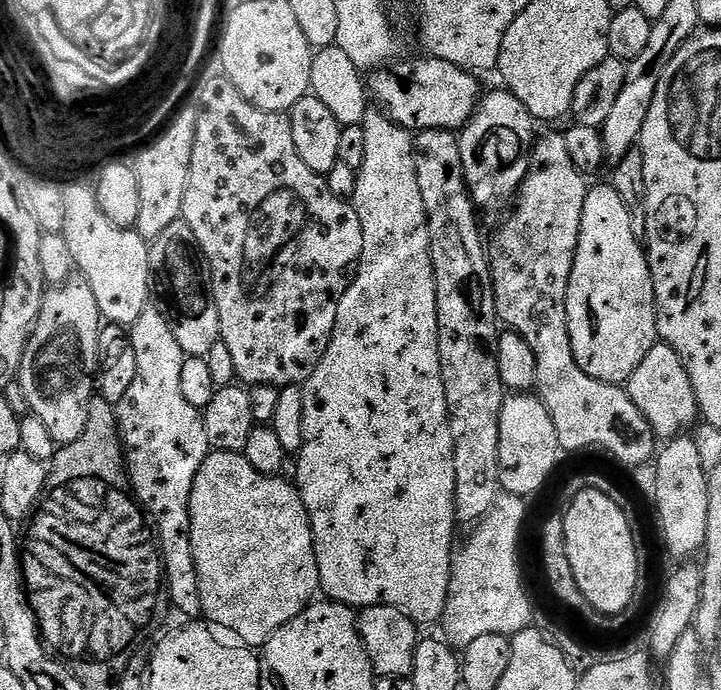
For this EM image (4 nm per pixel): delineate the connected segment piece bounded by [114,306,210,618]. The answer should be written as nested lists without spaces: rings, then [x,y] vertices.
[[[149,306],[142,310],[142,314],[138,314],[138,322],[134,322],[130,326],[132,332],[132,344],[130,351],[134,354],[134,358],[138,362],[138,374],[134,374],[134,383],[130,385],[130,390],[126,390],[126,395],[122,397],[122,402],[114,405],[116,410],[116,421],[120,424],[120,439],[124,442],[124,458],[128,469],[128,478],[132,482],[132,488],[136,491],[136,499],[140,502],[140,507],[144,509],[149,521],[154,525],[154,531],[162,557],[162,576],[166,581],[166,596],[172,599],[172,604],[181,612],[182,615],[188,616],[184,618],[196,618],[204,611],[202,606],[202,598],[198,590],[198,570],[194,566],[194,550],[192,549],[192,539],[190,538],[190,490],[194,486],[194,478],[198,474],[198,470],[202,466],[202,462],[208,457],[210,451],[208,447],[208,439],[206,438],[206,426],[201,409],[190,406],[190,402],[186,402],[185,396],[182,394],[182,366],[186,359],[182,346],[178,346],[178,338],[174,338],[174,330],[170,330],[170,322],[162,315],[159,307]]]

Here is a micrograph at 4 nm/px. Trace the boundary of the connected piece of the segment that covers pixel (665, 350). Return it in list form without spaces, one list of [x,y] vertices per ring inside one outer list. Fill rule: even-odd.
[[[663,342],[656,343],[642,358],[642,366],[634,370],[634,374],[626,385],[628,397],[642,410],[646,422],[660,438],[671,438],[689,431],[695,420],[698,420],[696,395],[694,386],[690,386],[690,378],[682,366],[682,358],[678,358],[676,351]]]

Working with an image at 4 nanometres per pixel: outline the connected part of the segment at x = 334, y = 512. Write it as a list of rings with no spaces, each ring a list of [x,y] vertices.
[[[369,110],[364,116],[364,133],[366,134],[366,158],[362,158],[362,166],[356,173],[358,178],[358,186],[354,190],[351,203],[354,205],[356,213],[358,214],[358,222],[362,222],[362,242],[364,249],[360,255],[360,262],[356,266],[356,274],[352,278],[352,284],[346,290],[346,294],[342,294],[342,302],[338,302],[338,318],[334,322],[334,330],[330,338],[330,346],[326,346],[326,354],[322,358],[322,362],[318,362],[318,366],[304,385],[304,405],[302,406],[302,446],[298,453],[297,459],[297,476],[295,478],[295,486],[300,491],[302,502],[308,511],[310,518],[310,526],[312,527],[312,537],[314,538],[314,554],[318,562],[318,578],[320,579],[320,592],[323,593],[329,601],[337,604],[347,604],[353,610],[362,608],[369,608],[370,606],[394,606],[398,610],[402,610],[402,614],[406,614],[418,626],[424,624],[432,624],[443,621],[444,611],[446,610],[446,598],[450,590],[450,578],[452,577],[452,558],[454,555],[454,544],[452,548],[452,539],[456,536],[456,528],[458,529],[458,521],[456,518],[456,483],[454,482],[454,462],[452,455],[454,454],[454,442],[452,441],[452,431],[450,430],[450,422],[448,421],[448,403],[446,402],[446,386],[442,382],[442,370],[440,369],[440,355],[438,354],[438,302],[436,301],[436,279],[434,278],[434,266],[432,265],[432,250],[430,248],[430,238],[428,237],[428,215],[426,214],[426,206],[422,202],[422,190],[418,190],[418,174],[416,173],[416,145],[414,143],[414,136],[409,129],[404,128],[401,124],[395,124],[390,117],[380,110]]]

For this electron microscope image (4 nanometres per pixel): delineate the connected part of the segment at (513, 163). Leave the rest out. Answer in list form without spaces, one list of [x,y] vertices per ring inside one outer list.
[[[501,90],[489,96],[487,93],[481,99],[476,113],[469,118],[458,136],[468,193],[472,195],[477,209],[496,212],[499,208],[507,209],[515,201],[528,173],[528,159],[534,143],[532,127],[532,115],[526,106],[522,106],[522,102],[518,102],[513,92]]]

